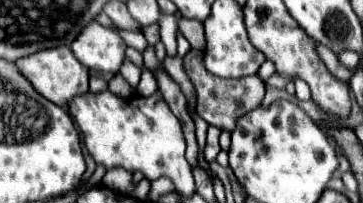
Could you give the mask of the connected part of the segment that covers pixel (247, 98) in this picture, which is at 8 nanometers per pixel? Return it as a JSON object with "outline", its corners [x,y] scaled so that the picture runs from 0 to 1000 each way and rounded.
{"outline":[[[523,241],[507,271],[501,310],[507,310],[507,350],[529,389],[540,458],[545,458],[540,557],[579,616],[639,645],[656,567],[672,567],[678,547],[711,527],[722,478],[727,478],[733,429],[727,429],[727,399],[716,389],[716,369],[683,369],[683,379],[667,379],[667,389],[612,389],[612,379],[595,379],[595,369],[579,369],[579,350],[567,350],[567,330],[562,330],[556,251],[545,251],[545,241]]]}

